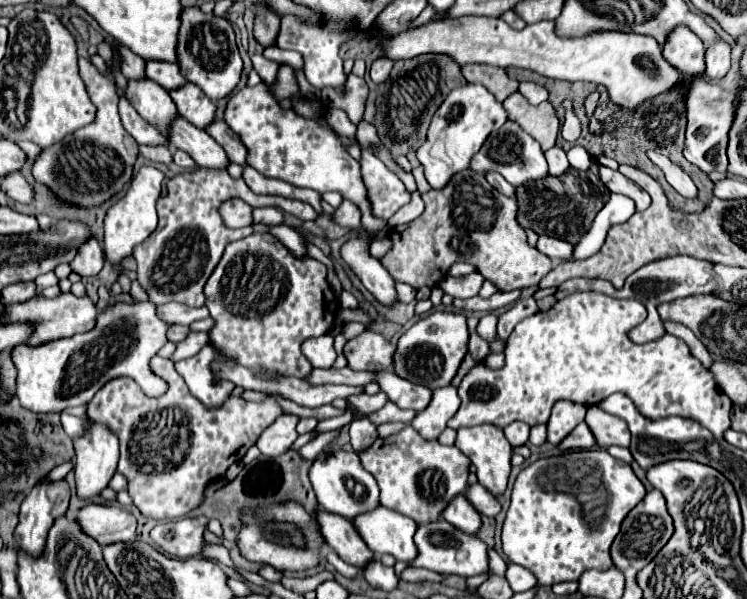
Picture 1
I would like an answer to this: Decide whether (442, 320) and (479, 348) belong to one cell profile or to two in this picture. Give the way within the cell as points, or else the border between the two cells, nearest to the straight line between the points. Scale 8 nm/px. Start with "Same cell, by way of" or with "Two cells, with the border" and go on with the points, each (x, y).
Two cells, with the border (450, 386), (467, 353), (469, 339), (467, 315)

